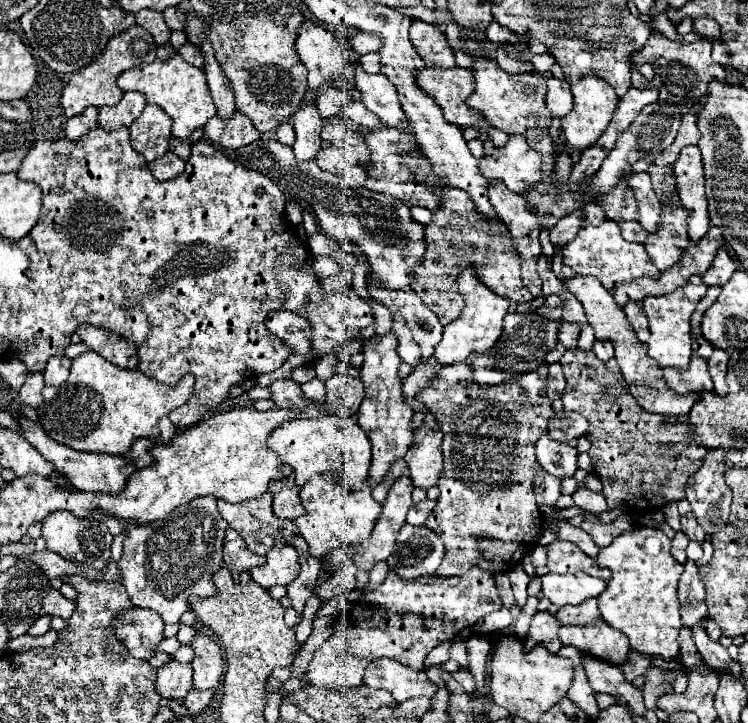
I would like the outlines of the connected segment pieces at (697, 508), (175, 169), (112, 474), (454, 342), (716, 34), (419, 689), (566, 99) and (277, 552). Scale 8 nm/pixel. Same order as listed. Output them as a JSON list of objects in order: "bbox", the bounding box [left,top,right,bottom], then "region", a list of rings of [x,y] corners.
[{"bbox":[686,449,732,535],"region":[[[712,449],[708,451],[704,465],[686,483],[686,499],[706,535],[716,533],[726,525],[730,515],[732,491],[724,481],[724,469],[724,451]]]},{"bbox":[148,151,186,181],"region":[[[168,151],[168,153],[164,153],[162,157],[158,157],[156,161],[148,163],[152,175],[154,175],[158,181],[168,181],[168,179],[180,175],[180,173],[184,171],[184,165],[186,165],[186,161],[180,159],[180,157],[176,157],[172,151]]]},{"bbox":[18,415,136,493],"region":[[[18,415],[18,425],[22,429],[22,435],[26,437],[26,441],[46,459],[54,465],[54,473],[56,475],[62,475],[68,479],[70,485],[74,485],[78,491],[102,491],[102,493],[120,493],[126,485],[126,479],[130,477],[130,473],[134,473],[136,469],[130,465],[130,461],[126,461],[124,457],[114,457],[114,455],[102,455],[102,453],[82,453],[82,451],[74,451],[74,449],[68,449],[66,445],[60,445],[56,441],[52,441],[44,429]]]},{"bbox":[432,269,510,365],"region":[[[466,269],[458,277],[458,291],[464,297],[464,309],[456,321],[452,321],[450,325],[444,327],[442,341],[438,343],[438,347],[434,349],[434,355],[432,355],[440,365],[452,365],[456,361],[468,359],[470,353],[486,353],[488,349],[492,349],[492,345],[498,341],[498,337],[502,333],[502,321],[504,321],[504,315],[508,313],[508,305],[510,305],[510,301],[506,297],[500,297],[500,295],[492,293],[488,287],[484,287],[472,269]]]},{"bbox":[694,17,720,39],"region":[[[708,17],[694,19],[694,33],[706,37],[706,39],[720,39],[720,25]]]},{"bbox":[380,659,438,703],"region":[[[380,659],[380,689],[390,691],[398,703],[414,697],[434,697],[438,691],[424,671],[414,671],[392,659]]]},{"bbox":[546,77,572,117],"region":[[[548,77],[546,79],[546,107],[550,109],[552,117],[564,117],[568,115],[568,109],[572,109],[572,93],[570,93],[570,83]]]},{"bbox":[250,543,300,587],"region":[[[276,543],[266,553],[266,563],[262,567],[250,569],[252,579],[260,587],[272,587],[272,585],[288,585],[292,583],[300,573],[300,563],[296,557],[296,549],[292,545]]]}]

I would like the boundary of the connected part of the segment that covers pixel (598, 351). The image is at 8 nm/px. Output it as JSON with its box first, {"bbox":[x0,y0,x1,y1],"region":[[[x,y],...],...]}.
{"bbox":[592,341,614,361],"region":[[[596,341],[596,345],[592,347],[592,351],[594,351],[594,355],[600,361],[610,361],[614,357],[614,349],[612,349],[610,341]]]}

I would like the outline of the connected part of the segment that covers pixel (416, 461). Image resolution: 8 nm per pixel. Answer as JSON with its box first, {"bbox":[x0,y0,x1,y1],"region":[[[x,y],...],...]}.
{"bbox":[406,431,442,489],"region":[[[416,431],[416,445],[408,451],[406,463],[410,471],[410,479],[416,487],[430,489],[438,483],[442,473],[442,431]]]}

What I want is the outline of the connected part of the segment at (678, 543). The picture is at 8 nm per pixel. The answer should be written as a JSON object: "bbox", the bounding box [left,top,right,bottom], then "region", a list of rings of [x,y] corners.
{"bbox":[672,533,688,563],"region":[[[676,533],[676,537],[672,539],[672,555],[680,563],[686,561],[686,545],[688,545],[688,537],[684,537],[684,533]]]}

